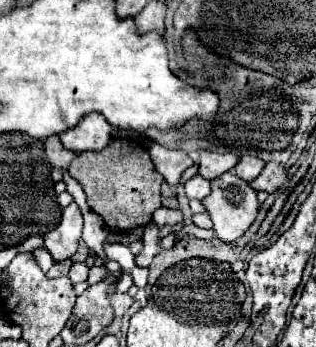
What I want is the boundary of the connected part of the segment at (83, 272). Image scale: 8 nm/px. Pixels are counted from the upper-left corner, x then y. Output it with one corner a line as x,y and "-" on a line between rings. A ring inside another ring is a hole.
73,263
71,265
71,269
69,269
69,279
73,281
73,283
81,283
81,281
85,281
87,279
87,265
85,263

